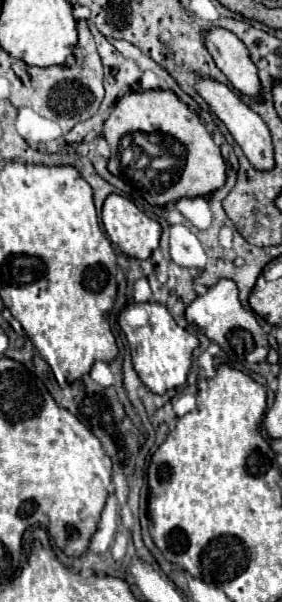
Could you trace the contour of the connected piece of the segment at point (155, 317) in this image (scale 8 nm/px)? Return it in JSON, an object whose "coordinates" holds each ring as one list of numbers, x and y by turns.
{"coordinates":[[143,303,143,309,149,315,149,323,143,327,131,327,125,319,119,319,119,325,129,341,133,367,139,373,141,381,157,395,163,395,169,389,181,387,187,381,187,373,191,369,193,351,199,347,199,339,181,329,165,305,159,303]]}

